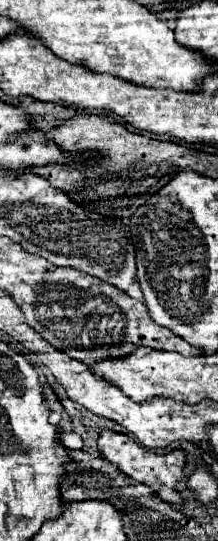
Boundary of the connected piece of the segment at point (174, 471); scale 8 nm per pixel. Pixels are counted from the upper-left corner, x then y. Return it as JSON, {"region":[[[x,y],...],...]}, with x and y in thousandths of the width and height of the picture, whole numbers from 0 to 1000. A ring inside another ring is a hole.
{"region":[[[477,793],[450,808],[450,830],[468,837],[468,845],[486,852],[505,852],[514,860],[532,860],[541,867],[560,867],[578,878],[596,878],[606,885],[661,893],[661,896],[688,896],[697,904],[725,904],[743,896],[761,900],[807,900],[817,885],[835,882],[835,867],[844,867],[844,848],[853,848],[853,837],[835,830],[798,830],[780,837],[706,837],[651,823],[633,823],[606,808],[569,804],[569,800],[532,800],[532,797],[505,797],[505,793]]]}

